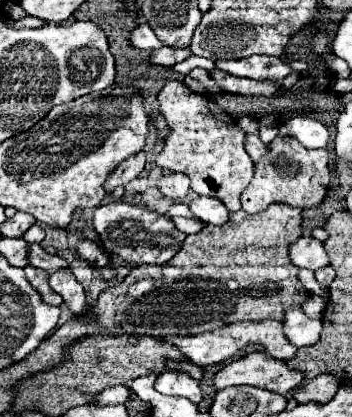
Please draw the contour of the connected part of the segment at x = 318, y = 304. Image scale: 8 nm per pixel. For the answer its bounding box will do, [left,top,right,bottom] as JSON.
[302,295,326,319]

